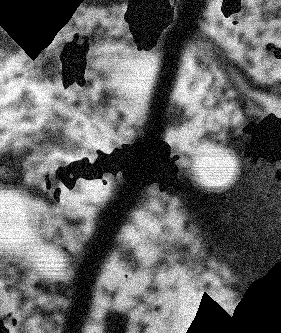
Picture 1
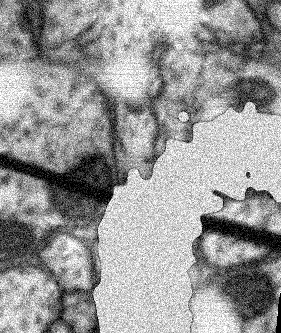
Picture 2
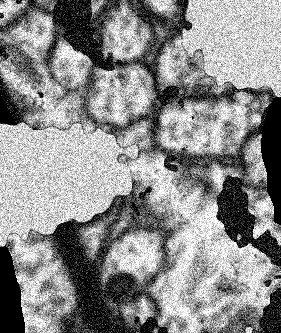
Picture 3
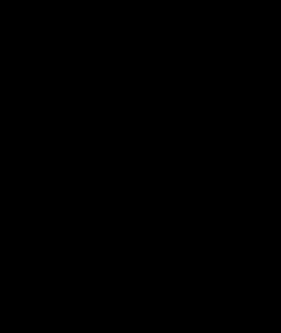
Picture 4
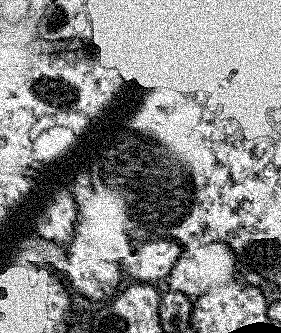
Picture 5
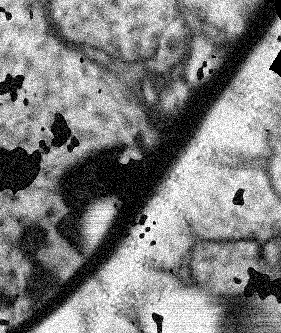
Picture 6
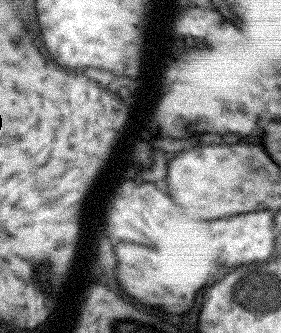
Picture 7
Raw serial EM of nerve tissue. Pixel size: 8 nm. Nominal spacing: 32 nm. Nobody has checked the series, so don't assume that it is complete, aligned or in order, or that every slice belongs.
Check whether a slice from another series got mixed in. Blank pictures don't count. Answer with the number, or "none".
1

